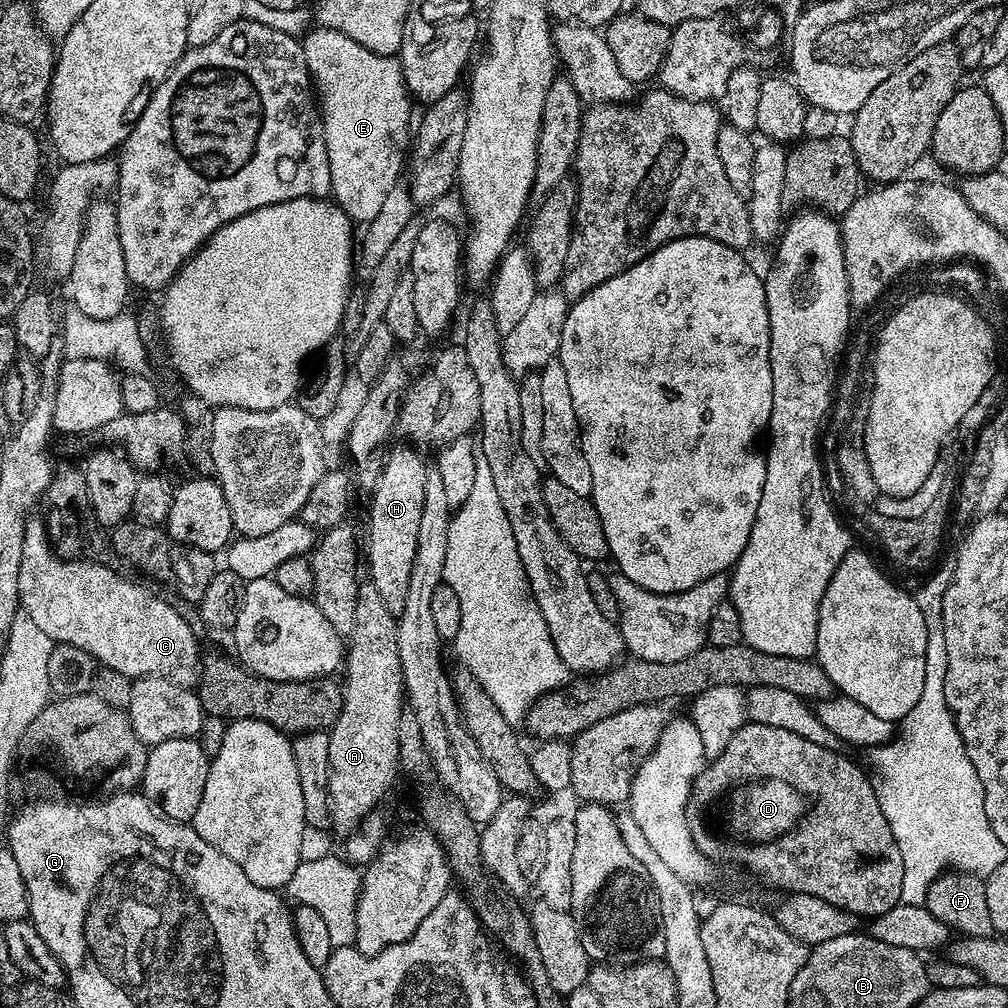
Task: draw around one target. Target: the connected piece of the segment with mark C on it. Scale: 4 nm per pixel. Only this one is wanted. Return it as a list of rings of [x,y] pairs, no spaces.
[[[33,514],[26,522],[26,534],[22,542],[22,570],[18,570],[18,594],[20,595],[20,606],[23,612],[34,618],[34,623],[41,628],[56,644],[69,644],[86,650],[98,662],[110,666],[110,670],[118,670],[118,674],[135,678],[137,676],[166,676],[170,682],[174,682],[183,688],[195,689],[200,682],[200,666],[202,663],[202,651],[200,644],[196,641],[196,632],[188,625],[188,620],[176,608],[171,608],[160,596],[147,592],[140,584],[127,580],[117,569],[108,567],[107,564],[95,564],[93,560],[64,560],[57,556],[48,538],[48,525],[39,515]]]

